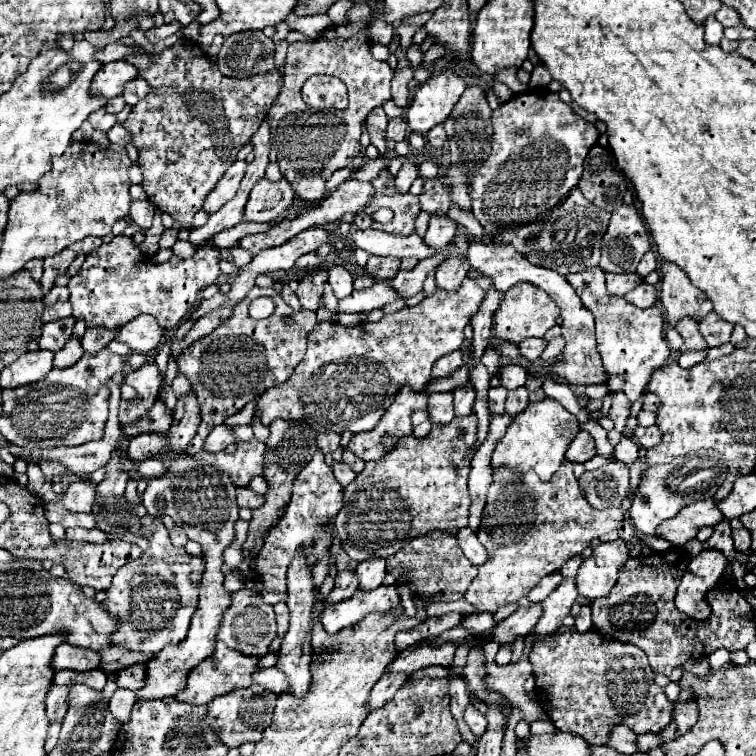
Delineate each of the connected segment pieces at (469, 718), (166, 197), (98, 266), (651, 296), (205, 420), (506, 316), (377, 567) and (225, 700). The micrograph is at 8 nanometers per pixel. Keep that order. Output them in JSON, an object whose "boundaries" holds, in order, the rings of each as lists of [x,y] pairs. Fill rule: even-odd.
{"boundaries":[[[[468,705],[466,709],[464,709],[464,721],[466,721],[466,725],[472,729],[472,733],[474,735],[482,735],[484,731],[486,731],[486,717],[474,707],[474,705]]],[[[184,37],[160,55],[126,55],[124,61],[132,63],[150,85],[150,93],[122,123],[138,149],[146,197],[154,207],[170,213],[182,229],[192,229],[194,213],[202,209],[208,191],[236,161],[236,153],[252,141],[284,77],[280,71],[248,79],[226,77],[194,41]]],[[[116,235],[108,245],[86,255],[80,271],[68,281],[72,317],[86,321],[86,327],[116,329],[140,313],[152,315],[160,327],[174,329],[188,311],[194,309],[198,293],[216,283],[220,275],[220,249],[204,245],[190,259],[172,257],[166,263],[155,263],[142,255],[132,237]]],[[[642,281],[636,289],[632,289],[628,295],[624,295],[624,299],[642,309],[652,307],[656,303],[656,289],[652,285],[648,285],[646,281]]],[[[254,287],[240,303],[234,305],[228,319],[224,319],[216,331],[208,333],[204,339],[194,341],[190,347],[184,349],[184,353],[178,359],[180,373],[190,381],[192,393],[198,397],[200,405],[200,427],[194,435],[188,453],[194,455],[202,449],[202,443],[206,435],[216,427],[222,425],[224,419],[236,411],[240,411],[244,405],[254,401],[258,395],[264,395],[270,387],[280,385],[288,381],[294,367],[302,361],[306,353],[306,335],[316,325],[316,313],[312,311],[292,311],[280,293],[272,289],[260,289]],[[256,297],[272,297],[276,303],[276,309],[266,319],[252,319],[248,315],[250,301]],[[292,315],[294,325],[284,325],[282,317]]],[[[516,283],[512,289],[508,289],[500,301],[500,307],[494,313],[494,325],[492,333],[510,343],[522,343],[528,337],[544,337],[544,333],[556,323],[556,317],[560,315],[560,307],[552,301],[552,297],[532,285],[532,283]]],[[[368,559],[364,563],[358,563],[356,577],[358,577],[358,589],[360,591],[374,591],[382,585],[382,579],[386,575],[386,563],[384,559]]],[[[252,685],[252,687],[246,687],[246,689],[236,689],[232,693],[220,695],[214,701],[210,701],[206,719],[208,719],[210,727],[216,731],[218,739],[228,749],[232,749],[232,747],[238,747],[244,741],[256,743],[256,741],[262,739],[262,731],[268,727],[268,723],[272,723],[274,705],[276,705],[276,693],[266,691],[260,685]]]]}

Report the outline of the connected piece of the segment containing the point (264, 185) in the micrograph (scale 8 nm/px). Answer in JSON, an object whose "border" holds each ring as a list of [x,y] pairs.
{"border":[[[262,179],[250,193],[250,199],[244,207],[242,221],[246,223],[272,223],[278,221],[294,201],[294,191],[286,179],[270,183]]]}

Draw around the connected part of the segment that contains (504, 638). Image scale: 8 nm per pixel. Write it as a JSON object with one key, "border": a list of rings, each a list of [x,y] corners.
{"border":[[[534,603],[532,607],[520,607],[516,613],[494,625],[492,641],[496,641],[498,645],[510,645],[516,639],[526,637],[536,625],[538,615],[540,615],[540,603]]]}

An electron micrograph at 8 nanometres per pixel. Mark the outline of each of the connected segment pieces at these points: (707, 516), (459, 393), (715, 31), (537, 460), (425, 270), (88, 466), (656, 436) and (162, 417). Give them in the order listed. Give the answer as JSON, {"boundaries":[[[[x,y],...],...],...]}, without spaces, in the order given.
{"boundaries":[[[[712,499],[696,501],[680,509],[676,517],[664,521],[660,525],[660,537],[668,539],[676,547],[682,547],[686,541],[696,537],[700,527],[714,527],[720,521],[724,521],[724,515]]],[[[470,383],[466,387],[460,387],[454,391],[456,417],[468,417],[472,413],[472,405],[474,405],[474,389]]],[[[708,17],[706,23],[704,23],[704,39],[710,43],[710,45],[718,45],[724,37],[724,27],[716,21],[716,17]]],[[[544,399],[538,403],[530,403],[520,415],[514,417],[506,435],[498,441],[492,453],[490,469],[492,473],[506,469],[512,471],[514,475],[524,475],[528,471],[534,471],[542,481],[550,481],[550,477],[562,465],[564,451],[568,443],[576,437],[578,429],[580,429],[578,419],[572,413],[568,413],[558,401]]],[[[446,253],[434,255],[432,259],[422,259],[414,269],[410,271],[398,271],[398,275],[390,281],[390,285],[396,287],[396,291],[400,291],[404,295],[404,299],[416,295],[418,291],[422,291],[422,283],[428,275],[432,275],[436,271],[436,267],[446,259]]],[[[112,379],[108,380],[108,387],[111,390],[111,396],[109,399],[109,415],[108,423],[106,423],[106,429],[104,429],[104,437],[100,441],[88,441],[88,443],[82,443],[82,445],[76,445],[76,447],[52,447],[52,449],[24,449],[24,447],[18,447],[14,443],[8,443],[4,449],[8,449],[14,457],[30,457],[34,461],[42,461],[42,459],[48,459],[48,461],[60,461],[70,473],[74,475],[88,475],[100,467],[104,467],[110,457],[112,457],[112,451],[116,449],[118,445],[118,437],[120,437],[120,421],[118,421],[118,409],[121,402],[120,386],[116,384]]],[[[638,425],[638,427],[634,429],[634,437],[636,437],[638,445],[650,449],[650,447],[654,447],[654,445],[660,443],[662,433],[660,433],[660,429],[658,429],[656,425],[652,425],[652,427],[640,427],[640,425]]],[[[156,401],[156,405],[152,407],[152,411],[148,411],[148,415],[144,415],[144,419],[140,419],[140,423],[136,423],[132,427],[122,427],[122,429],[124,429],[124,433],[128,437],[146,432],[165,435],[170,425],[172,425],[172,411],[168,411],[162,401]]]]}

